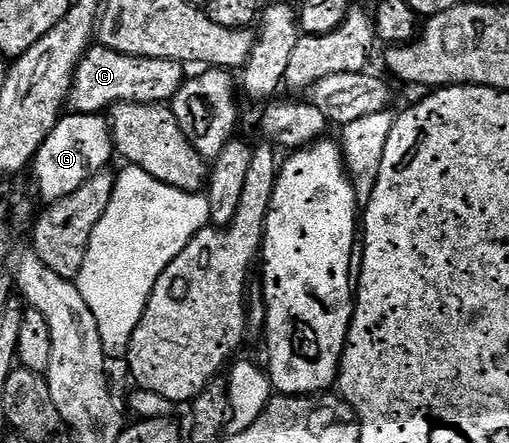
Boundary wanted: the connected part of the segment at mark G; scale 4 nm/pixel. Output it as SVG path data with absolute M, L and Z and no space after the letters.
M68 113L58 120L56 128L38 149L36 158L30 164L30 172L36 178L37 193L44 198L45 204L50 204L74 193L82 181L105 170L112 157L114 158L114 146L109 120L103 114Z

